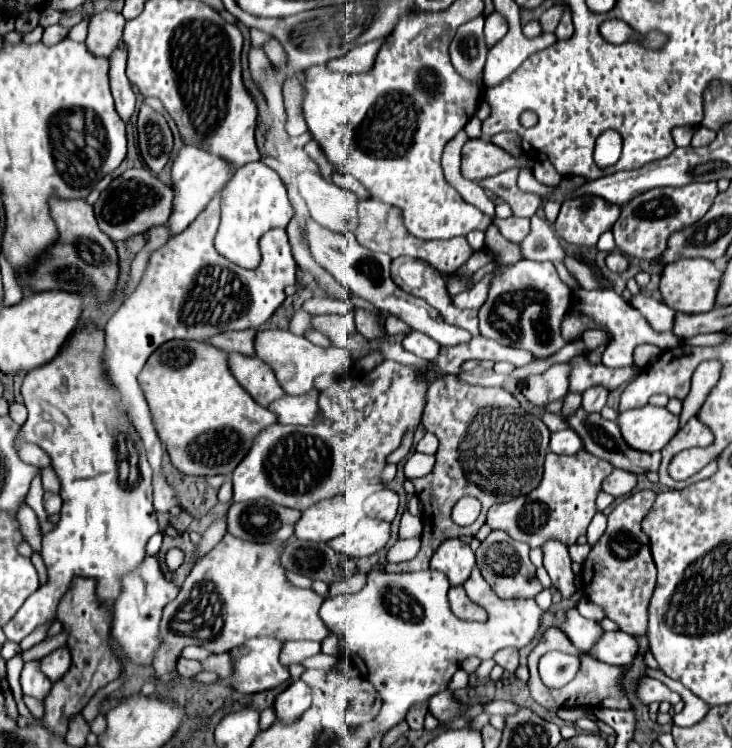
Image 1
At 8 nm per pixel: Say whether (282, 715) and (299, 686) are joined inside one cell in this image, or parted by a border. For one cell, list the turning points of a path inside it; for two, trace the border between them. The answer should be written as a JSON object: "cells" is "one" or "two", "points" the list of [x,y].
{"cells":"one","points":[[291,712]]}

